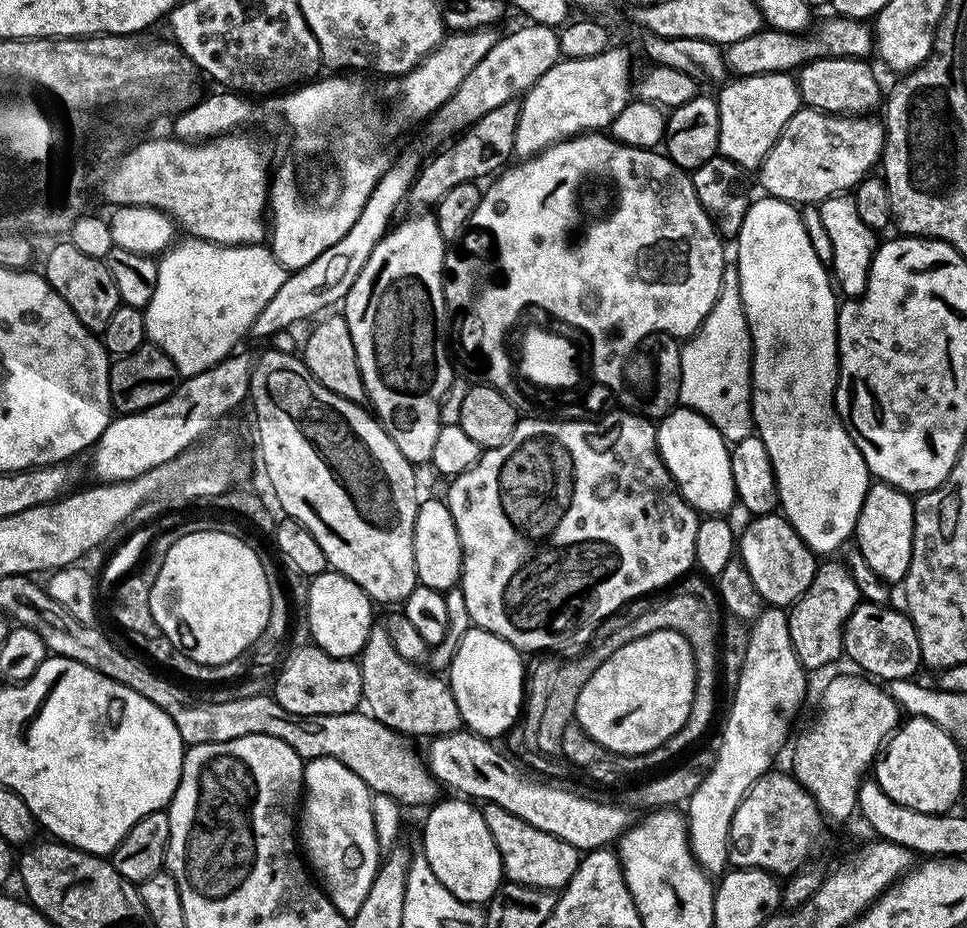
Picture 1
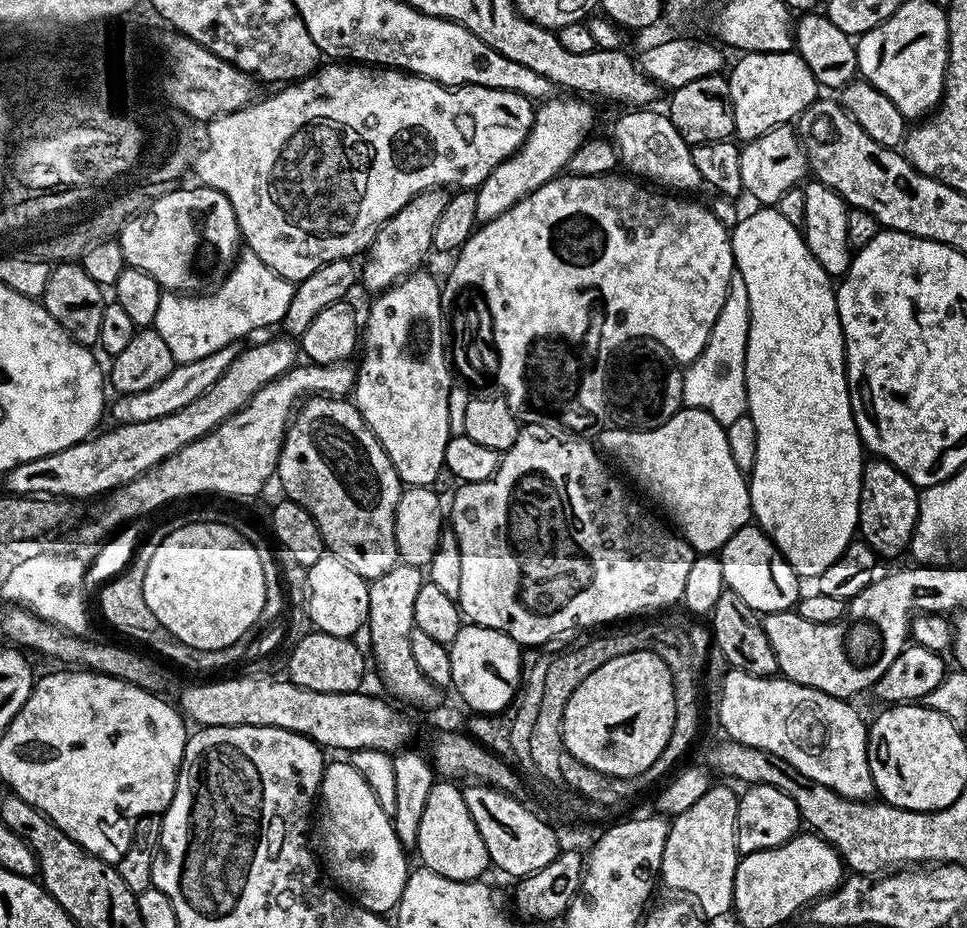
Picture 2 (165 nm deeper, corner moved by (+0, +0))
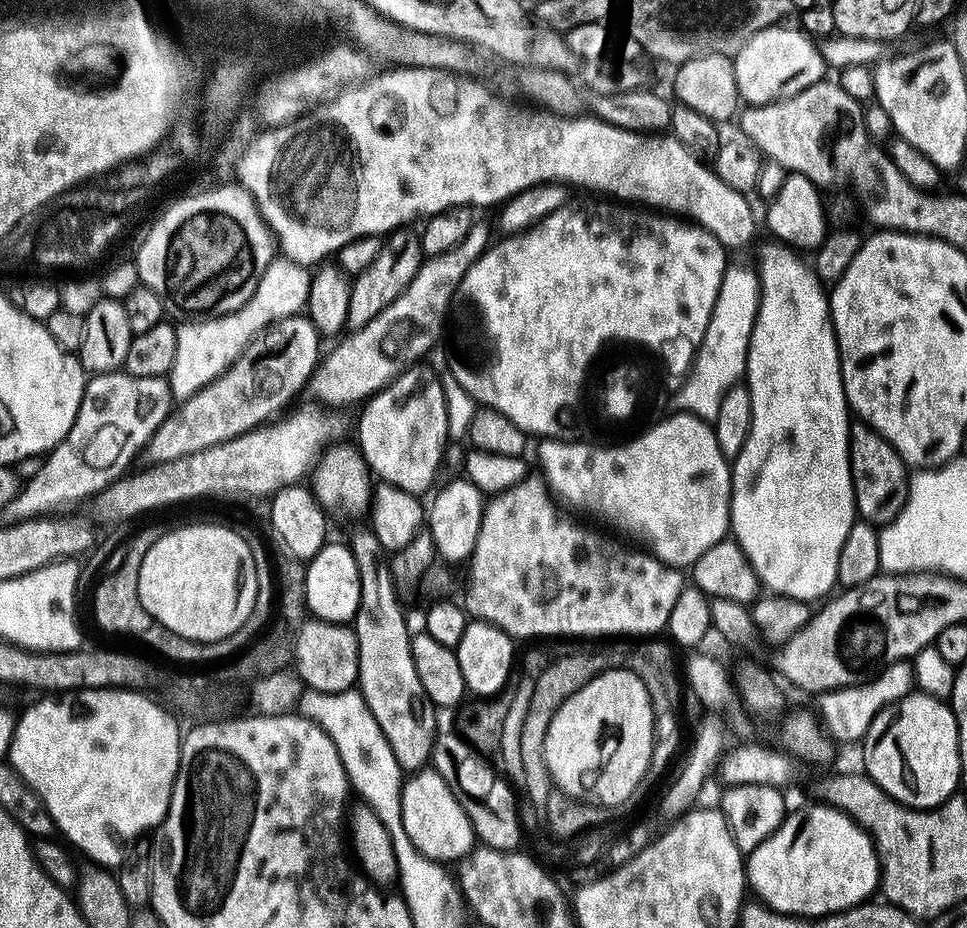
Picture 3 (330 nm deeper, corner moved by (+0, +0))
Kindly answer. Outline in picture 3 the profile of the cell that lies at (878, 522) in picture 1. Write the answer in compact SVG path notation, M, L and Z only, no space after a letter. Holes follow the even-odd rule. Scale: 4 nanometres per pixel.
M856 422L848 430L848 457L850 458L850 474L854 486L854 498L856 499L856 515L865 520L867 524L883 526L894 522L906 506L908 497L908 482L910 479L909 465L903 458L878 434L863 422Z

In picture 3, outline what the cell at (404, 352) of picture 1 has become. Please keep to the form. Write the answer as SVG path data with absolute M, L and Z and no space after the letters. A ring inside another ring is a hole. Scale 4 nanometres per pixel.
M420 367L407 368L363 405L358 447L373 477L407 492L424 494L436 484L436 471L450 439L440 376Z

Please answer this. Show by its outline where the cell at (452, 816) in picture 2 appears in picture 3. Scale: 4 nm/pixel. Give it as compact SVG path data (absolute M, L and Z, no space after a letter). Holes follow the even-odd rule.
M425 766L405 779L402 822L406 822L406 834L410 834L410 842L414 842L414 846L418 846L418 850L422 850L422 854L431 860L459 862L477 843L476 832L470 818L466 818L466 810L458 806L458 798L454 798L450 786L442 782L442 774L438 774L431 766Z

